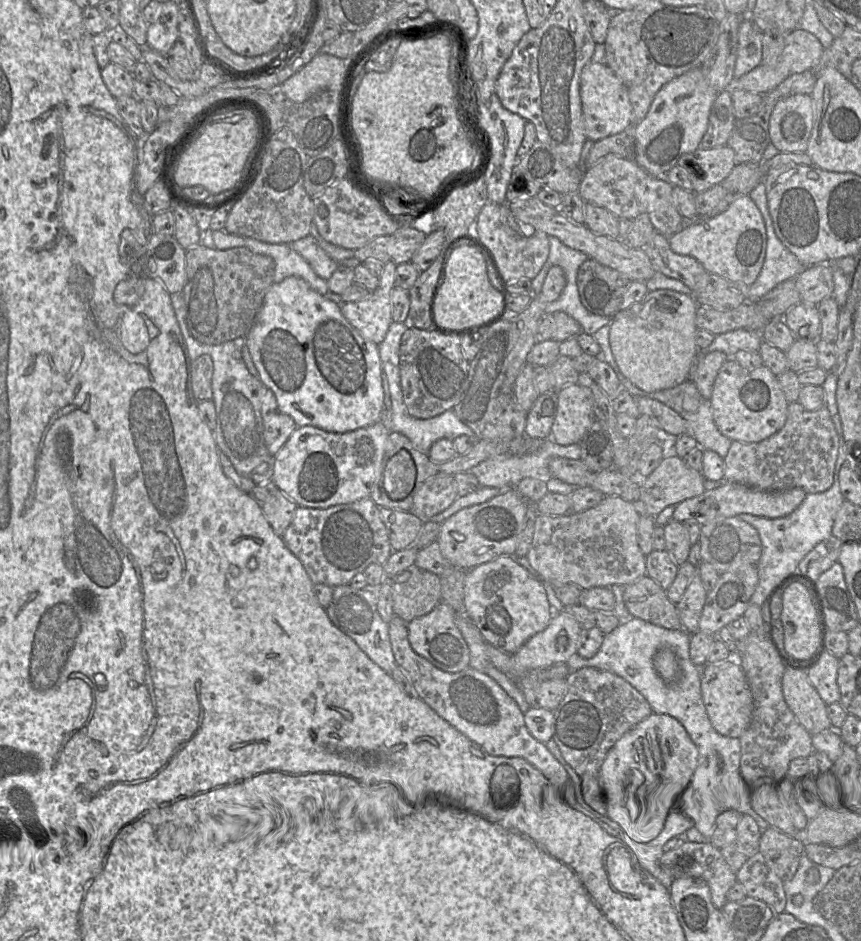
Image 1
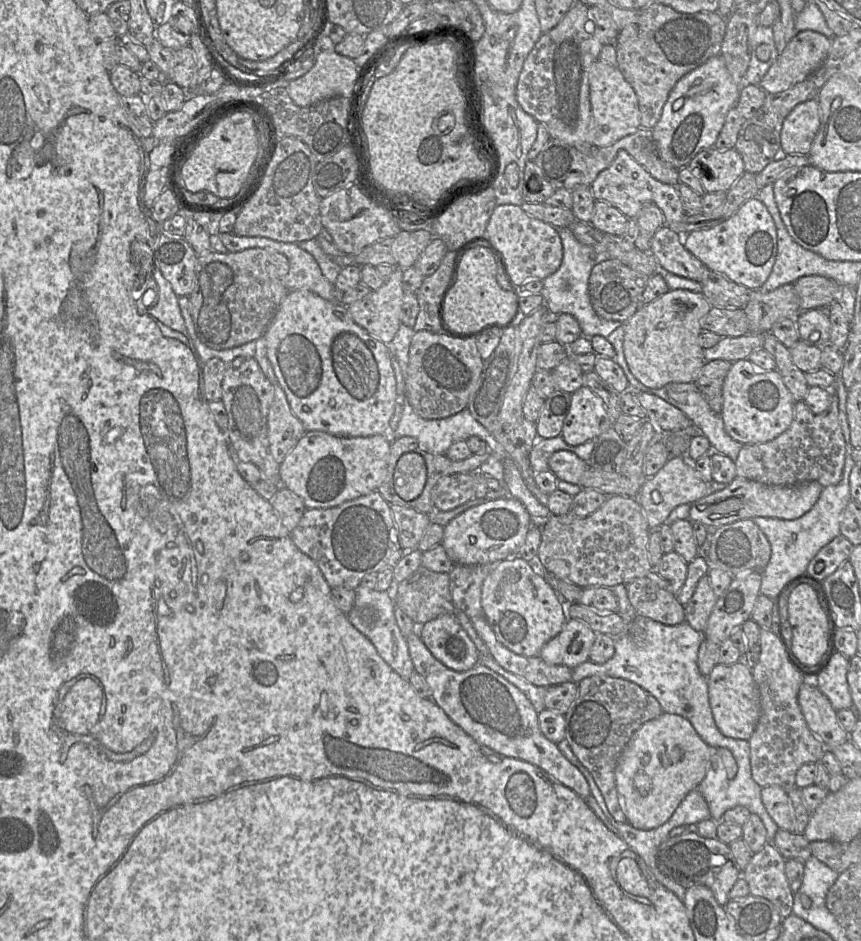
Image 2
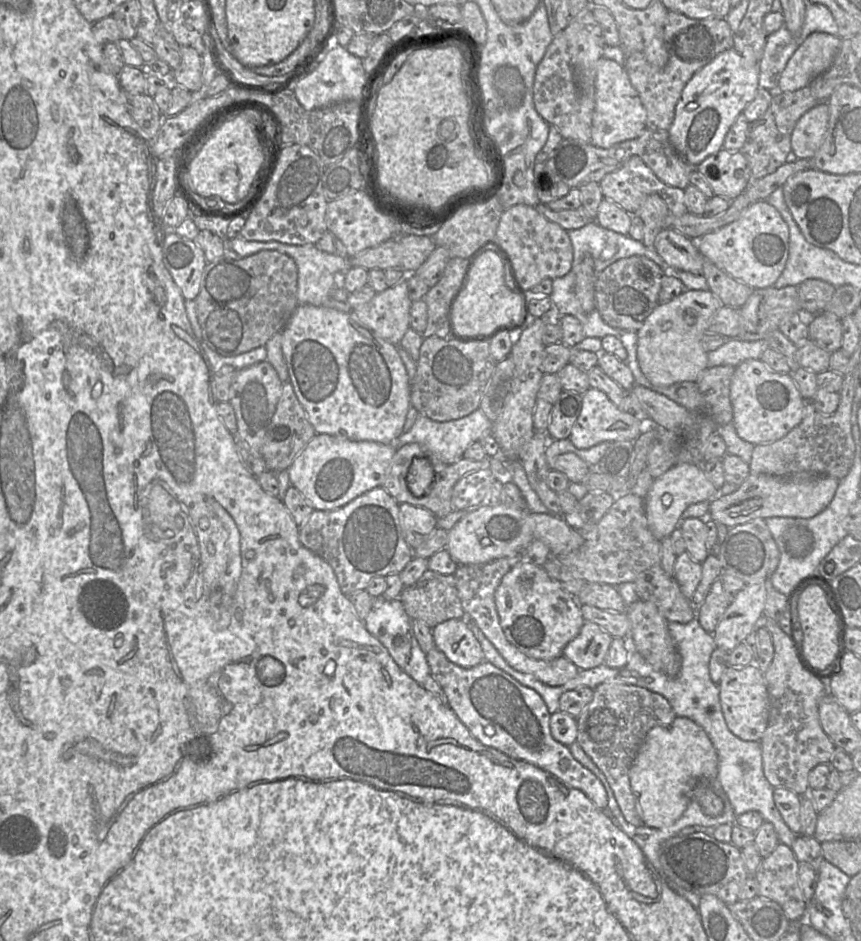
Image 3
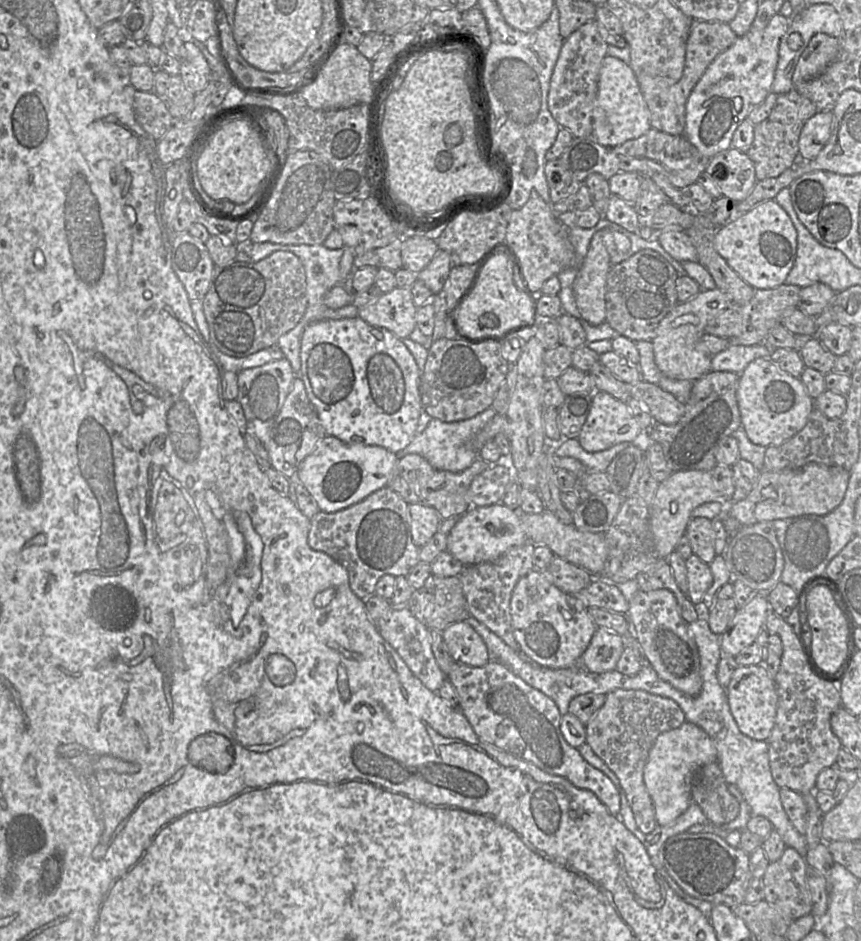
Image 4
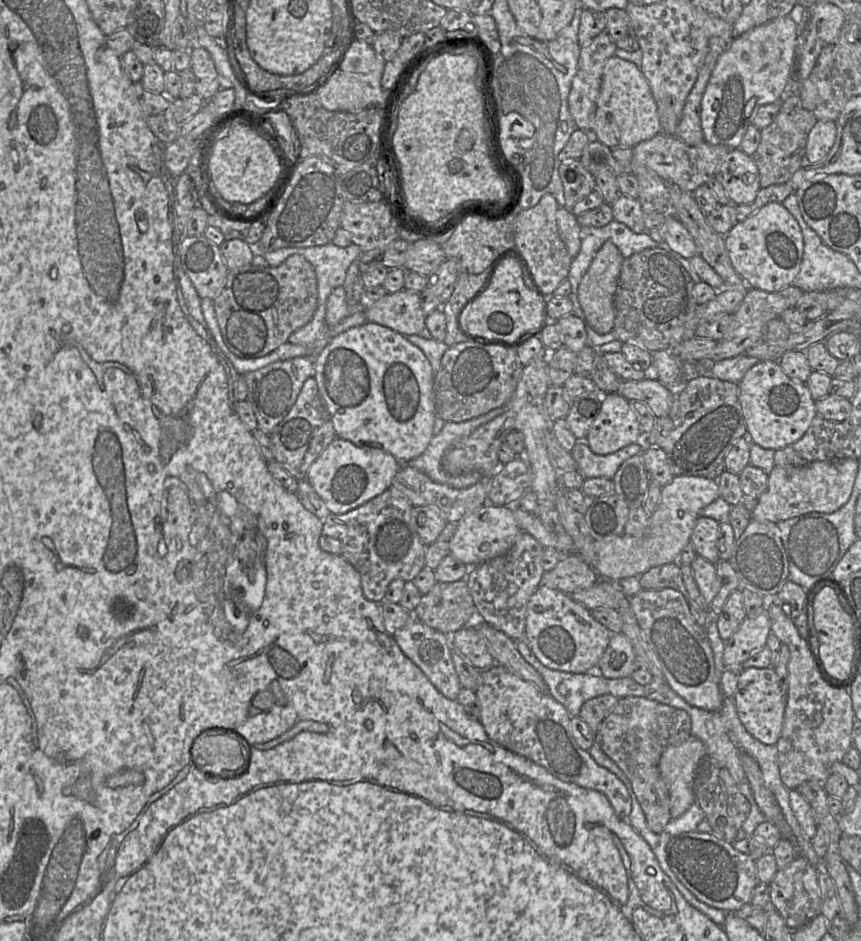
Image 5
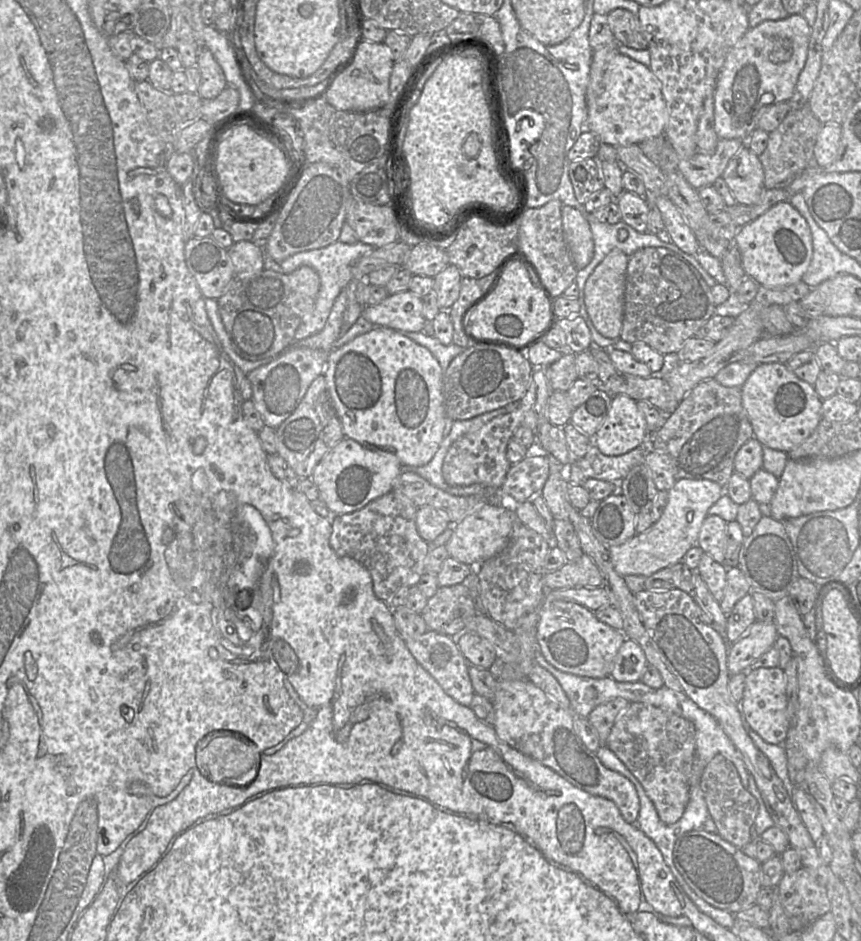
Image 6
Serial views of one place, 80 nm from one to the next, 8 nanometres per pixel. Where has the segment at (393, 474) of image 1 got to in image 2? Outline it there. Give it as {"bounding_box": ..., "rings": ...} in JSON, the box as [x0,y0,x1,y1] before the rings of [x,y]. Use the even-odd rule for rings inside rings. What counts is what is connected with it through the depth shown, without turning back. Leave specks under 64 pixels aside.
{"bounding_box":[393,453,427,501],"rings":[[[404,453],[398,459],[393,485],[396,494],[403,501],[413,501],[421,496],[427,481],[424,459],[416,453]]]}

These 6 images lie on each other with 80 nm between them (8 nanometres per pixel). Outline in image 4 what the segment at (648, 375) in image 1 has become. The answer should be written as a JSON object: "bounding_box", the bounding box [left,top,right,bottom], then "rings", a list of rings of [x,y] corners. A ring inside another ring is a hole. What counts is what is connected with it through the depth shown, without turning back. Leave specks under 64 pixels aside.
{"bounding_box":[651,288,731,382],"rings":[[[718,288],[702,290],[688,301],[678,303],[659,323],[651,343],[658,369],[671,379],[694,382],[711,371],[711,357],[695,349],[704,329],[719,313],[731,306],[728,296]]]}

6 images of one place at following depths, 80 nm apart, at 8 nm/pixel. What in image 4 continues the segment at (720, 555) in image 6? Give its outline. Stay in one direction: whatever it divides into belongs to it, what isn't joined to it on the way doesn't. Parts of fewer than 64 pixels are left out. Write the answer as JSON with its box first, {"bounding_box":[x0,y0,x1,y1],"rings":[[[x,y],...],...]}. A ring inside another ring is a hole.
{"bounding_box":[685,517,715,564],"rings":[[[693,517],[688,522],[685,536],[689,539],[692,553],[703,562],[709,564],[715,553],[715,532],[712,528],[712,520],[706,517]]]}

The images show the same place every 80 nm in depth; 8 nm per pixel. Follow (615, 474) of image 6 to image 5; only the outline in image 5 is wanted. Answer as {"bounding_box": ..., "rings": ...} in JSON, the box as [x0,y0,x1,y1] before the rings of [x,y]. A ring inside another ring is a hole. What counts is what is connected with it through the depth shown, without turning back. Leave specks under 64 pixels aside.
{"bounding_box":[570,440,644,479],"rings":[[[578,440],[570,454],[577,464],[578,472],[584,479],[597,477],[612,479],[625,460],[642,453],[644,444],[641,440],[614,453],[598,455],[589,448],[585,440]]]}

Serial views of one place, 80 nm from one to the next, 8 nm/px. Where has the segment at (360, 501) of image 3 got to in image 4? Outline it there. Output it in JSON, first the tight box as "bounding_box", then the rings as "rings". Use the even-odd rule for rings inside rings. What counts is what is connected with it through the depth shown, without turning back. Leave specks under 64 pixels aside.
{"bounding_box":[309,487,420,599],"rings":[[[383,487],[345,509],[333,513],[320,511],[310,520],[309,546],[329,555],[347,570],[350,588],[360,599],[375,594],[376,584],[382,576],[407,577],[411,569],[420,562],[420,548],[414,544],[411,536],[409,504],[389,487]]]}

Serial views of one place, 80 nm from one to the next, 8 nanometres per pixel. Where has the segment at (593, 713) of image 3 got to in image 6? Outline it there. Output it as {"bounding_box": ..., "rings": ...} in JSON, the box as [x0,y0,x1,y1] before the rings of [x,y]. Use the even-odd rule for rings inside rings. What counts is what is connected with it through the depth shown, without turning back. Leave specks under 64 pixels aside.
{"bounding_box":[605,702,695,824],"rings":[[[631,702],[620,712],[605,743],[640,782],[665,824],[678,821],[689,801],[689,778],[695,756],[695,729],[691,721],[672,712],[641,702]]]}

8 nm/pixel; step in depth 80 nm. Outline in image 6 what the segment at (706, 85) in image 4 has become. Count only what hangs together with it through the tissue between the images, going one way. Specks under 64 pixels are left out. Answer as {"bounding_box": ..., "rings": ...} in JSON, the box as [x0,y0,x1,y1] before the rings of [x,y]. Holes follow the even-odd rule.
{"bounding_box":[713,14,812,141],"rings":[[[793,14],[780,20],[764,21],[749,30],[728,52],[721,68],[713,95],[713,127],[719,139],[746,141],[757,128],[759,112],[764,106],[788,101],[794,94],[799,75],[807,60],[812,27],[802,14]]]}

